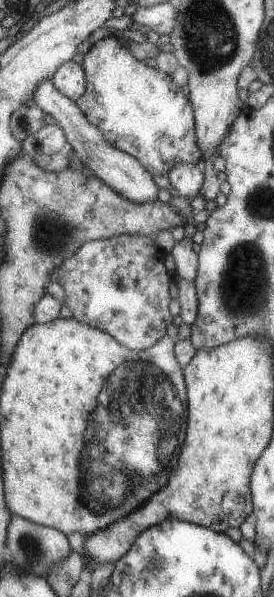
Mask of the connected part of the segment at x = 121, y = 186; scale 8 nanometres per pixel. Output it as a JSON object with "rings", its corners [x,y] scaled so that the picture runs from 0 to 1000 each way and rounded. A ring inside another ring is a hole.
{"rings":[[[164,132],[135,142],[120,166],[164,189],[179,189],[237,219],[248,236],[248,251],[288,256],[288,263],[303,266],[303,273],[325,281],[376,307],[387,307],[420,317],[442,330],[493,337],[493,340],[536,340],[536,337],[573,335],[580,327],[580,310],[558,303],[551,290],[496,268],[496,263],[427,250],[420,243],[405,243],[372,229],[372,223],[358,213],[339,209],[307,189],[281,179],[277,169],[223,159],[190,132]]]}

